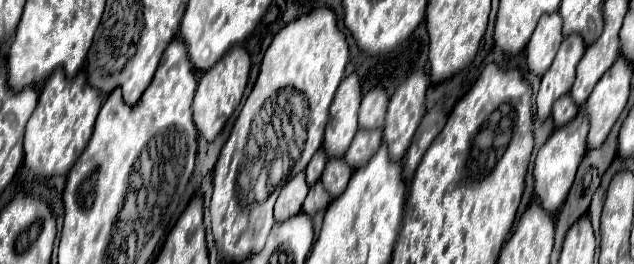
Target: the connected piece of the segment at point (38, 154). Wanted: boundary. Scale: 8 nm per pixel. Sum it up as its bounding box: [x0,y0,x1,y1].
[24,70,102,176]

